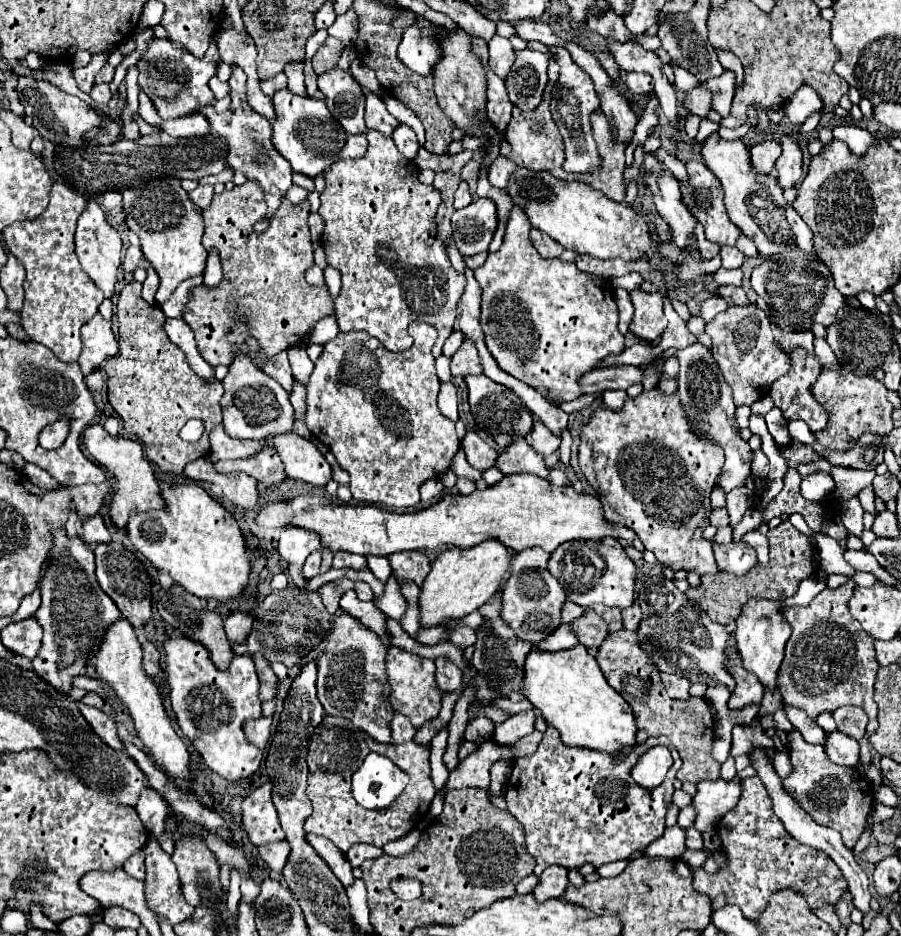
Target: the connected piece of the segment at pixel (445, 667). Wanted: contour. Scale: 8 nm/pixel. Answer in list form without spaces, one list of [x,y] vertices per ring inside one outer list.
[[[438,658],[438,660],[434,660],[436,662],[436,682],[438,682],[438,686],[440,686],[440,690],[442,692],[456,692],[456,690],[460,690],[462,688],[462,670],[456,666],[456,664],[452,664],[450,660],[446,660],[446,658]]]

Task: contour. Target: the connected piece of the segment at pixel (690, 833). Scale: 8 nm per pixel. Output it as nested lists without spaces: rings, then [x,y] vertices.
[[[694,826],[686,828],[686,848],[690,848],[690,850],[702,850],[704,848],[704,838]]]

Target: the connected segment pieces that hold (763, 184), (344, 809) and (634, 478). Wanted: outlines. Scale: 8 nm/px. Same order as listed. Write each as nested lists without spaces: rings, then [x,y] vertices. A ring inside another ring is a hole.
[[[710,134],[702,148],[704,164],[714,172],[714,176],[722,182],[724,190],[724,206],[728,210],[730,220],[742,230],[744,236],[752,238],[762,256],[776,256],[784,250],[802,252],[808,260],[818,262],[818,254],[814,250],[812,232],[798,212],[784,200],[782,188],[778,186],[774,176],[756,176],[750,164],[750,152],[742,140],[726,142],[718,134]]]
[[[324,716],[322,724],[316,728],[316,734],[312,736],[312,742],[308,746],[308,788],[306,794],[312,802],[314,812],[310,818],[304,822],[304,830],[318,834],[322,838],[332,840],[342,852],[346,852],[350,846],[358,842],[374,844],[374,846],[384,846],[386,842],[392,842],[410,830],[428,814],[428,806],[436,794],[434,784],[430,782],[430,750],[428,746],[418,746],[416,742],[406,742],[406,744],[380,744],[358,730],[350,728],[348,720],[336,718],[336,716]],[[368,752],[378,752],[388,756],[390,760],[396,762],[402,770],[410,774],[410,784],[406,790],[400,794],[400,798],[394,802],[390,808],[382,810],[366,810],[362,808],[350,790],[350,778],[356,772],[356,768],[362,764],[364,756]]]
[[[644,390],[638,398],[626,398],[620,412],[612,412],[602,406],[592,414],[580,436],[580,466],[584,470],[596,470],[594,484],[604,504],[606,520],[632,528],[646,550],[654,552],[656,560],[674,572],[686,570],[696,572],[698,576],[718,574],[712,542],[702,536],[702,530],[708,526],[712,510],[710,492],[722,472],[724,454],[718,446],[700,440],[690,430],[678,396],[662,396],[658,390]]]

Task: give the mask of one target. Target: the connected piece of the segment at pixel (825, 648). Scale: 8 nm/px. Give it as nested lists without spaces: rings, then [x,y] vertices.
[[[848,580],[840,588],[824,588],[808,606],[788,606],[784,608],[784,618],[792,626],[792,636],[786,642],[786,656],[780,666],[778,674],[778,692],[784,698],[784,704],[790,704],[794,708],[804,710],[812,720],[820,712],[834,712],[842,706],[860,706],[868,714],[868,718],[876,718],[878,706],[872,698],[874,694],[874,680],[878,672],[878,660],[874,650],[874,638],[862,630],[862,626],[852,618],[848,610],[848,598],[854,594],[854,582]]]

